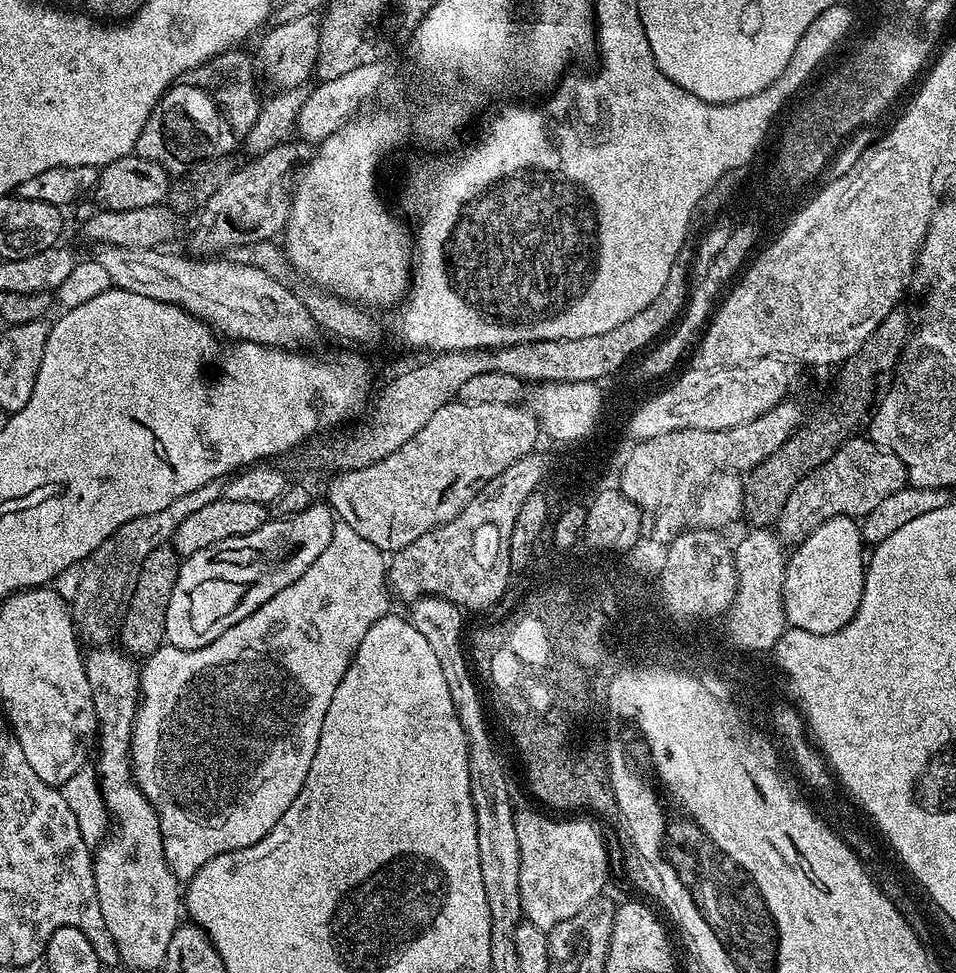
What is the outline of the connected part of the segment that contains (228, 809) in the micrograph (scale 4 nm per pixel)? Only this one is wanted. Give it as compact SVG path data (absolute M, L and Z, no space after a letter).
M343 522L333 523L330 546L318 554L318 562L298 578L286 590L282 590L270 602L266 602L254 614L242 618L230 630L226 630L214 642L202 646L200 650L186 650L182 653L184 660L196 660L203 656L216 656L213 660L204 660L193 668L188 668L180 677L164 676L163 655L153 654L147 657L140 674L140 691L142 701L136 713L136 722L132 725L130 741L130 764L134 769L134 783L143 792L145 799L156 810L160 820L160 833L164 843L164 861L171 866L177 880L191 880L197 870L208 860L222 855L224 852L236 852L239 848L248 848L251 844L263 838L288 808L298 798L302 786L306 782L306 774L310 770L310 762L314 762L314 754L318 750L318 738L322 734L322 722L326 718L326 710L330 710L330 698L334 698L334 690L338 690L338 682L348 669L348 663L355 656L362 638L366 638L366 630L383 616L389 615L388 596L390 588L386 583L386 556L378 546L366 542L350 526Z

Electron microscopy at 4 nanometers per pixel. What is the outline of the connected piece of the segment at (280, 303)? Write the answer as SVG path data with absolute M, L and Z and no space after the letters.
M97 244L91 249L91 259L97 260L110 274L113 286L166 302L196 316L225 341L254 342L268 348L299 349L318 332L315 321L302 302L281 283L252 265L242 265L230 258L191 258L175 256L172 250L147 248L126 250Z

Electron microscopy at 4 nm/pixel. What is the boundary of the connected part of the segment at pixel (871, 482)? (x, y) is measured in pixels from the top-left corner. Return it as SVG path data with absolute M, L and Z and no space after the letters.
M849 438L826 462L803 476L776 516L774 531L781 541L799 542L822 522L835 516L863 518L890 494L909 487L908 475L894 454L882 450L867 438Z

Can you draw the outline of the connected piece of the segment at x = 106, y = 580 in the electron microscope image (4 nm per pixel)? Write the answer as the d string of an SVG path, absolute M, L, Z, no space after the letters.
M177 510L160 511L158 514L144 515L142 518L124 524L103 546L88 555L82 565L81 582L76 598L70 602L72 619L79 635L92 638L93 645L107 645L115 637L117 626L128 609L130 598L137 585L138 574L150 551L167 543L186 516Z

